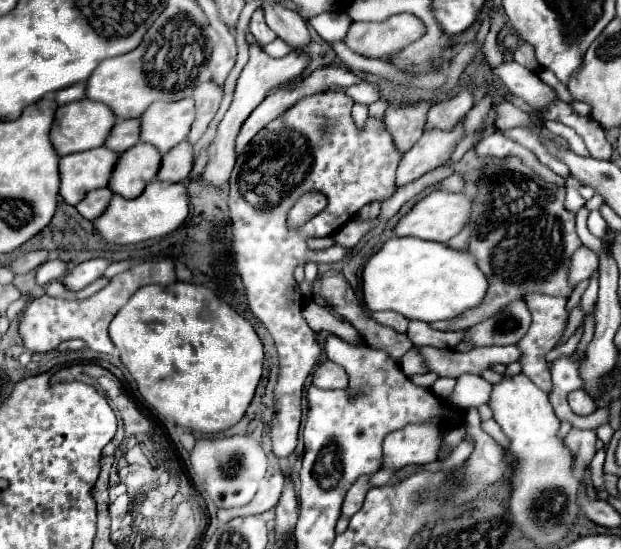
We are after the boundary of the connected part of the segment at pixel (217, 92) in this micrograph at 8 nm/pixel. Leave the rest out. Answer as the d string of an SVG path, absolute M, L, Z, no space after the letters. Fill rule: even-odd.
M204 82L196 88L192 98L196 102L196 120L194 120L192 130L186 138L188 142L196 142L206 132L206 126L210 124L210 120L218 112L218 106L222 100L222 90L218 86L214 86L212 82Z

